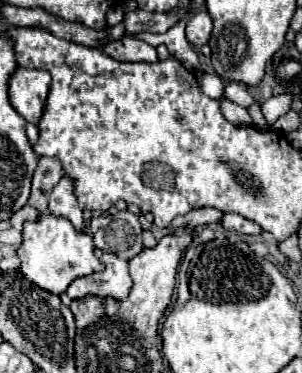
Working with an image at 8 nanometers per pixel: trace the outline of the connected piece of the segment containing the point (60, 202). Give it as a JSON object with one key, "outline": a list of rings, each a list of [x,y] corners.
{"outline":[[[62,177],[60,183],[54,187],[54,191],[50,195],[48,211],[54,213],[54,217],[66,217],[76,229],[84,229],[82,209],[76,203],[74,185],[72,185],[72,181],[68,177]]]}

